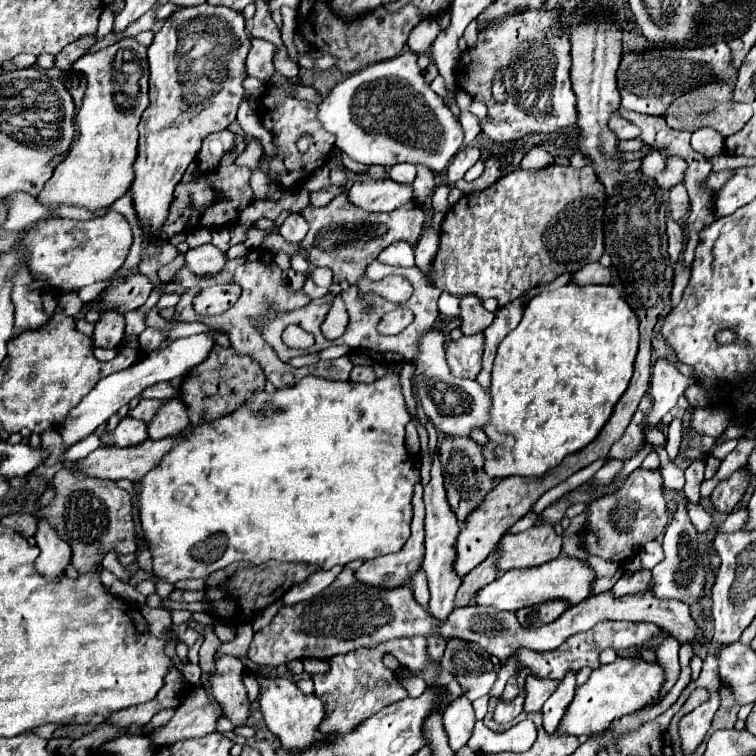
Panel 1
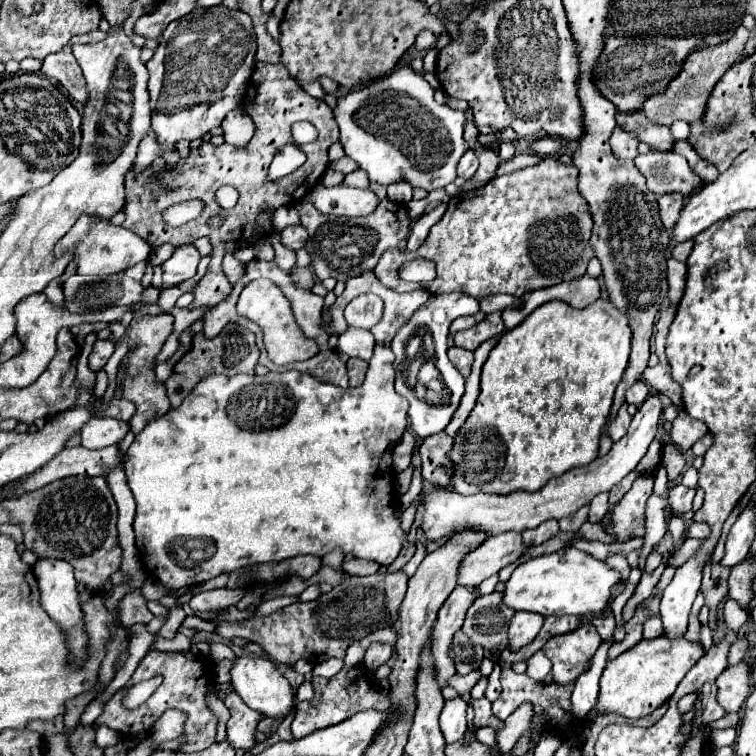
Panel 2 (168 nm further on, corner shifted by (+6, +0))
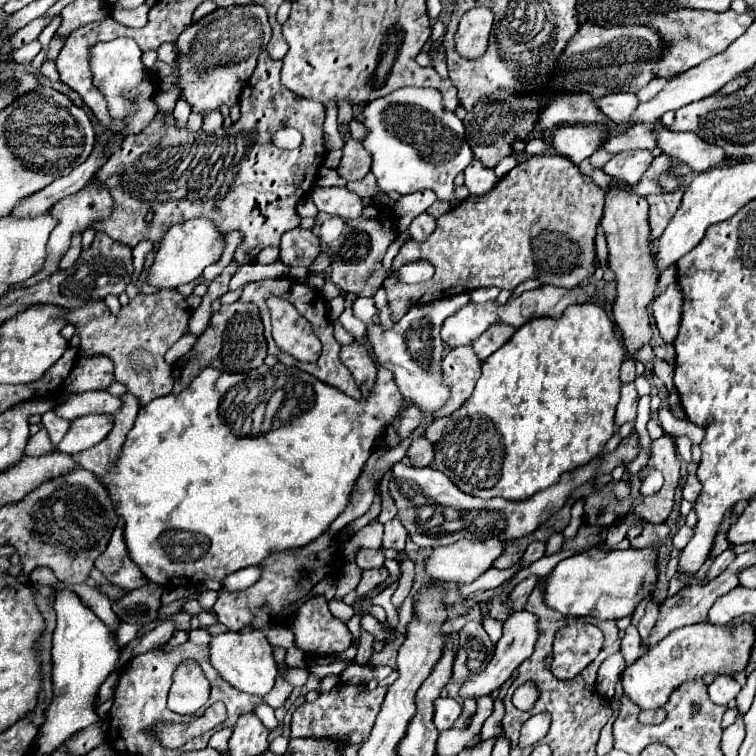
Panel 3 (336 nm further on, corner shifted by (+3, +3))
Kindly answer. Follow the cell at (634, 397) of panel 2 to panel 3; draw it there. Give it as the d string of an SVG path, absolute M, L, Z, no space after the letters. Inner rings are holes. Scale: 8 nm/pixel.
M623 360L623 364L621 364L621 382L629 384L629 382L635 382L635 378L637 378L637 374L635 374L635 362Z

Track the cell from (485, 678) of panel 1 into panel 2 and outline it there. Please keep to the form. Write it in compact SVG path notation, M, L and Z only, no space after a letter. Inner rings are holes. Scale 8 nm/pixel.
M472 671L472 673L468 673L468 675L454 675L454 677L450 679L450 687L454 687L454 689L462 695L462 693L468 693L468 691L478 683L480 677L482 677L480 671Z

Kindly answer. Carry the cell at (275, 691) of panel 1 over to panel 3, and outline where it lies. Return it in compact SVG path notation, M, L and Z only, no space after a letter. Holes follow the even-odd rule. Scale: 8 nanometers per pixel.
M263 632L217 634L217 636L213 636L213 640L209 644L209 652L211 652L211 664L239 692L247 692L253 696L265 696L275 686L279 670L277 670L277 662L273 656L273 648L267 642Z

